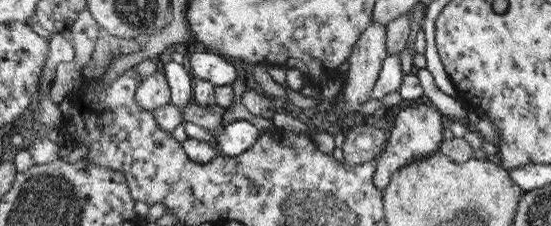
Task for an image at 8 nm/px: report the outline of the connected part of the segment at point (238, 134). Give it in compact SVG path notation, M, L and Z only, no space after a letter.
M182 120L180 124L186 132L188 138L194 138L194 140L202 140L202 142L208 142L208 140L216 140L218 138L218 148L222 152L222 156L240 156L242 152L250 150L258 138L260 138L260 132L246 120L234 120L230 122L228 126L220 126L212 136L206 134L204 128L188 122L188 120Z

